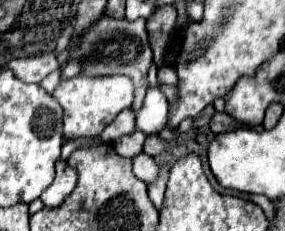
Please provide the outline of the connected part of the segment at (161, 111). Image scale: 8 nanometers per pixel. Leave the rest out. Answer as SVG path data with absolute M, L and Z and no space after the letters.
M149 89L141 109L135 113L135 125L145 135L161 133L167 125L167 115L169 103L165 95L161 95L159 89Z

